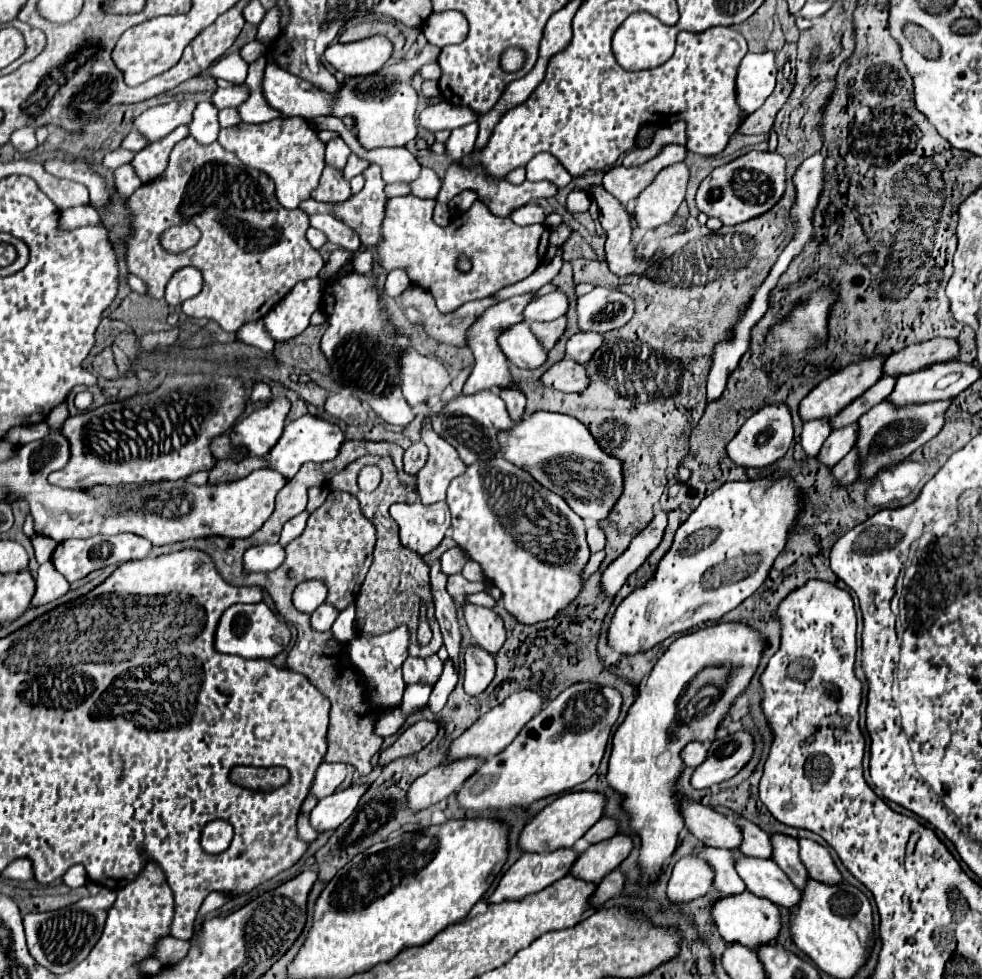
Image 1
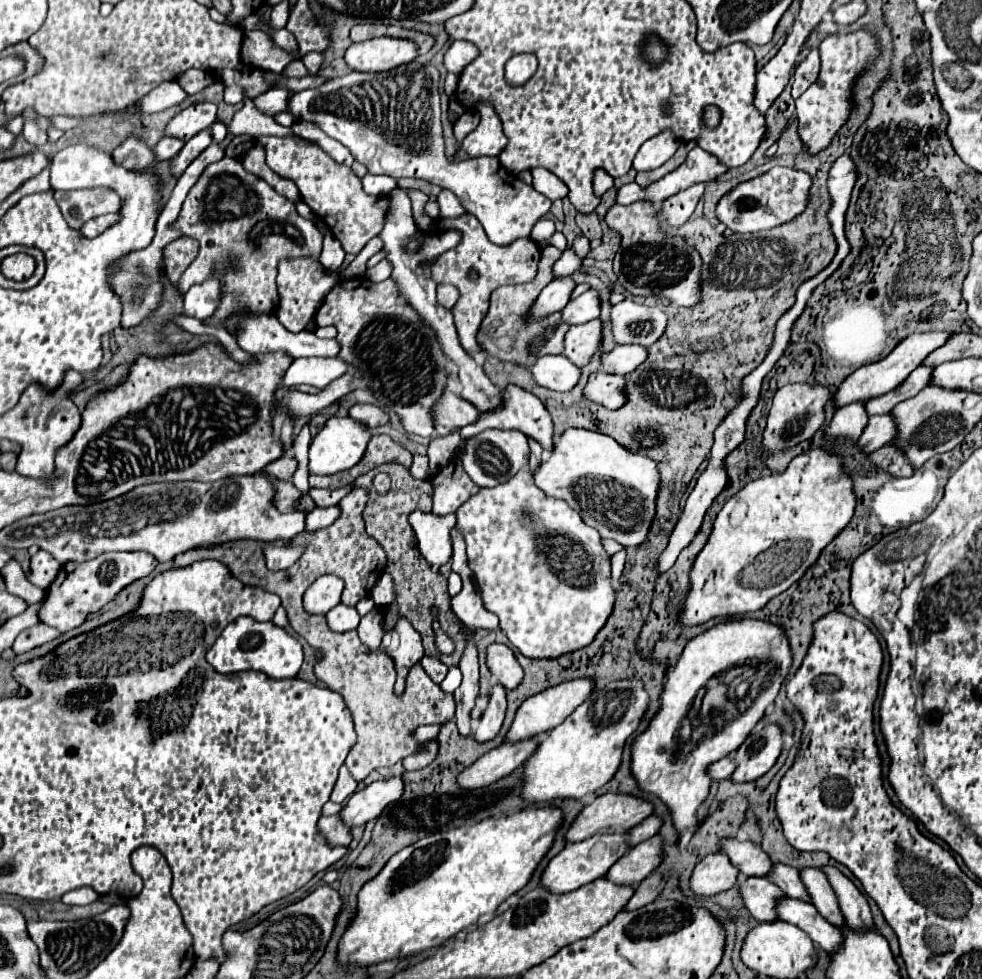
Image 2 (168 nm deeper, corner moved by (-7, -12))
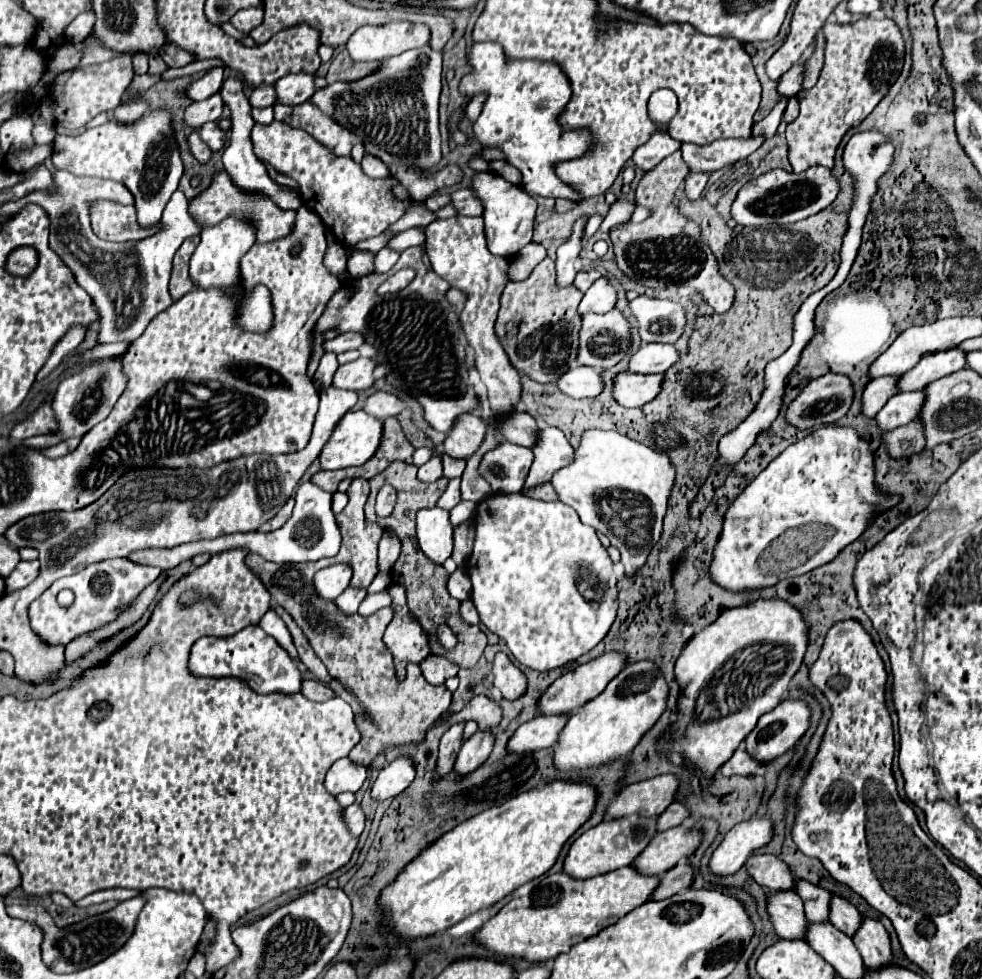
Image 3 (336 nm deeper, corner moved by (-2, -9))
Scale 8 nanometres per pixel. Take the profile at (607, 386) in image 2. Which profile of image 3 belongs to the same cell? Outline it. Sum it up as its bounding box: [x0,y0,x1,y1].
[612,371,662,407]

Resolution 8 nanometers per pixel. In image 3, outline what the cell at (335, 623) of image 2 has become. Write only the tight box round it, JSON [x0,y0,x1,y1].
[334,587,366,615]

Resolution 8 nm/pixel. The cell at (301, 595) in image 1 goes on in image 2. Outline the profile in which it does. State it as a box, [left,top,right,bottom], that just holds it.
[303,576,343,614]

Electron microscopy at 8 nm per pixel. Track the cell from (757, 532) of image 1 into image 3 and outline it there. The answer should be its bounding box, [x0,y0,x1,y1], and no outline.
[708,427,898,593]

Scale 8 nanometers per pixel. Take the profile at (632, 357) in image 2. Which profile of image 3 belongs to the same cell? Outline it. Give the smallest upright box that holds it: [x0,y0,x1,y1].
[628,343,678,373]

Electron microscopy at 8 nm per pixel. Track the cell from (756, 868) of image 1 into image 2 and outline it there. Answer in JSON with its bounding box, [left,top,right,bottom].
[777,898,843,956]

